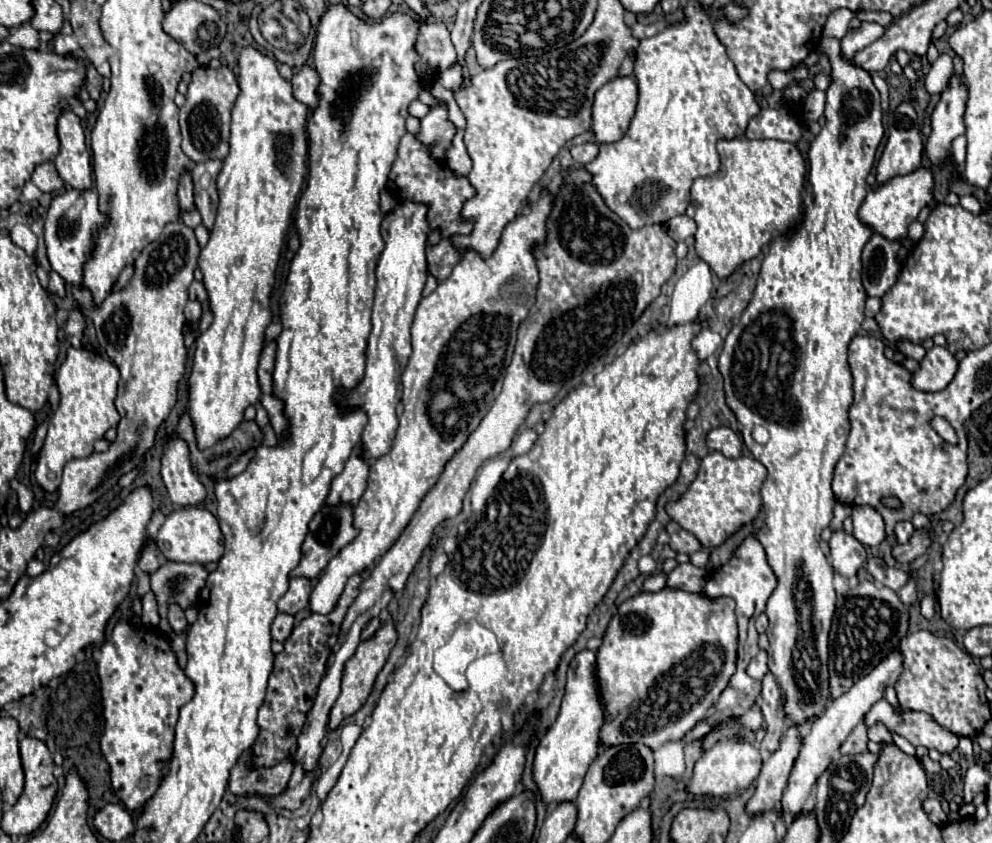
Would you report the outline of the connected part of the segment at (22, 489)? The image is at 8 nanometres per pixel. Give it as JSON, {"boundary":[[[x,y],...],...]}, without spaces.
{"boundary":[[[13,479],[10,485],[18,496],[19,509],[23,513],[29,512],[34,502],[34,495],[32,491],[16,479]]]}

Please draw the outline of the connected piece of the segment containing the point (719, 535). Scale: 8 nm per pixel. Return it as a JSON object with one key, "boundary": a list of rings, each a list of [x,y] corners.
{"boundary":[[[711,451],[707,457],[703,457],[699,473],[689,485],[687,493],[683,493],[679,501],[671,501],[671,505],[667,505],[667,515],[673,519],[665,525],[669,547],[677,553],[695,553],[701,549],[701,545],[721,545],[743,523],[749,523],[757,517],[761,509],[761,483],[765,477],[767,469],[753,457],[731,459],[719,451]]]}

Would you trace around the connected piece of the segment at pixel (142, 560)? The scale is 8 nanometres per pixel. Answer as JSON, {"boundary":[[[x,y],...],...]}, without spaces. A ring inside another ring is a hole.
{"boundary":[[[147,539],[145,541],[145,547],[143,547],[141,555],[139,555],[139,567],[143,571],[153,573],[159,565],[161,563],[159,563],[159,557],[157,557],[157,551],[155,551],[155,543],[153,543],[153,539]]]}

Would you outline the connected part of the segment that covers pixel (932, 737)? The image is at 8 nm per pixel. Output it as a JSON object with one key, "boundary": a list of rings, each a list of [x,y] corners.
{"boundary":[[[881,699],[877,701],[869,713],[865,715],[865,725],[875,725],[877,721],[885,723],[889,731],[903,735],[911,745],[923,745],[927,749],[937,749],[939,753],[951,753],[957,749],[957,735],[943,729],[939,723],[931,719],[927,713],[903,711],[901,715],[893,711],[893,707]]]}

